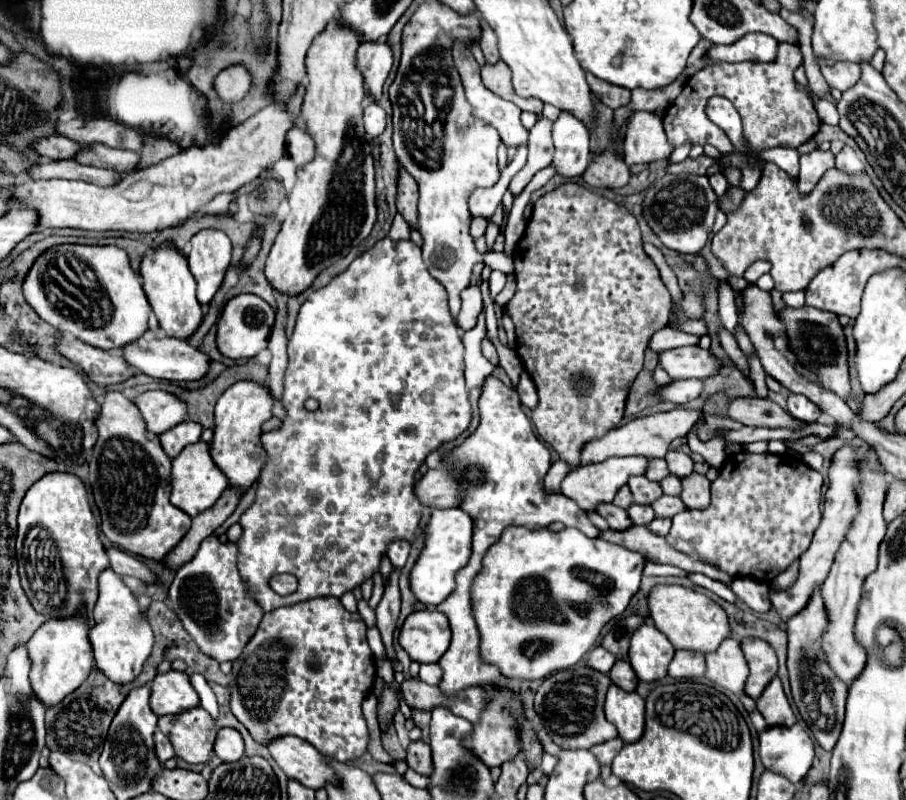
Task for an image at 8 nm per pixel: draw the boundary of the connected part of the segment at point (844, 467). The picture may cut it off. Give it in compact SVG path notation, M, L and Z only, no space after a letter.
M841 447L835 457L833 457L833 463L829 467L829 491L825 493L825 509L823 509L823 519L821 519L821 525L817 527L815 531L815 537L811 541L811 547L801 555L801 571L799 571L799 577L797 581L787 587L787 589L775 589L773 585L769 587L769 595L771 595L771 603L773 603L773 609L781 615L781 621L785 623L791 615L799 613L801 609L807 607L807 601L811 599L811 595L823 585L827 573L829 573L829 567L831 567L831 561L833 561L833 555L835 551L839 549L847 529L849 529L849 523L851 519L857 515L857 497L855 497L855 483L859 483L859 473L857 473L857 459L855 459L855 449L851 447Z

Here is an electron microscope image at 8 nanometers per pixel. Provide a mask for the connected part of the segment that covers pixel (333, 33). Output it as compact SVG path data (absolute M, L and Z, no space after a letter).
M333 19L323 33L319 33L309 51L307 51L307 93L301 107L301 119L309 135L317 145L315 159L297 169L297 181L289 193L289 215L281 225L281 231L271 247L271 253L265 263L265 277L269 285L287 295L299 295L313 285L317 275L325 271L329 265L345 257L353 247L357 247L369 233L375 223L375 169L371 157L371 145L365 141L363 127L363 99L365 99L365 83L359 73L355 53L361 45L361 33L349 29L347 25Z

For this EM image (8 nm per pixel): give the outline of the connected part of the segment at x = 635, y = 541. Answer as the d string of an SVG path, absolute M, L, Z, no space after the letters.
M631 527L623 533L619 531L603 531L601 535L603 539L615 543L615 545L621 545L625 549L631 549L631 551L639 551L643 553L649 561L655 561L655 563L669 563L669 565L677 565L689 573L703 573L711 579L717 579L721 583L731 583L731 577L727 577L727 573L723 573L721 569L715 569L711 567L709 563L703 563L699 559L691 559L689 555L677 551L675 547L671 547L663 537L659 535L653 535L649 531L649 527Z

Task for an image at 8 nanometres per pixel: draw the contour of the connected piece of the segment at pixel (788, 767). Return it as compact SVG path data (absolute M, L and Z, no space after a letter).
M801 725L767 727L759 733L759 757L767 771L799 783L813 763L815 745Z

